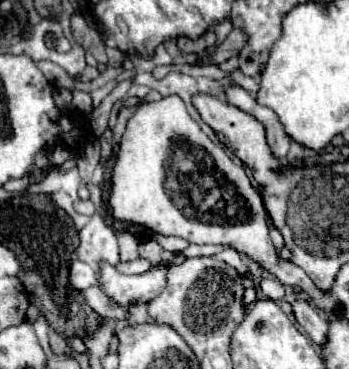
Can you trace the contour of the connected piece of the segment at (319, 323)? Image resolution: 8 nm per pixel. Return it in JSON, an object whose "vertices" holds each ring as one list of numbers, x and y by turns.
{"vertices":[[298,299,292,307,294,307,294,317,296,317,296,321,304,327,304,331,310,335,310,339,312,339,316,345,324,347,326,341,328,341,328,339,326,339,326,337,328,337,328,319,322,317,308,301]]}

